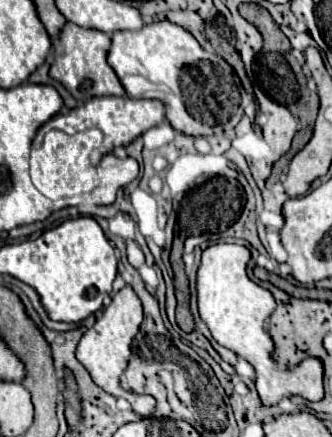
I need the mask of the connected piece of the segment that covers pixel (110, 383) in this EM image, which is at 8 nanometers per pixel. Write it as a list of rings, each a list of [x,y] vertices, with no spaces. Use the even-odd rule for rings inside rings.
[[[125,285],[119,293],[113,295],[111,303],[105,307],[103,315],[95,321],[95,325],[83,333],[83,337],[81,337],[79,345],[77,345],[77,359],[91,373],[93,381],[101,389],[105,389],[107,393],[111,393],[113,397],[127,399],[137,415],[151,417],[153,411],[155,411],[155,399],[149,397],[149,395],[137,395],[137,393],[125,391],[119,385],[119,373],[123,373],[125,367],[127,367],[127,361],[131,357],[131,341],[135,339],[141,321],[143,321],[141,301],[135,295],[135,291],[129,285]]]

